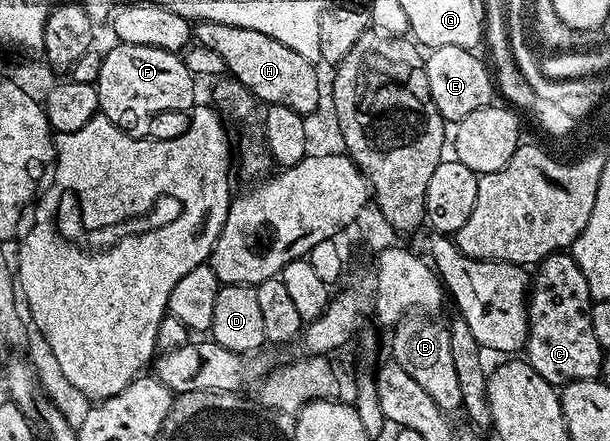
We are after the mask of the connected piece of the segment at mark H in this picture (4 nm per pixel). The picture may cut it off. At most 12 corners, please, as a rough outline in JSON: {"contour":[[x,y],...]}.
{"contour":[[195,23],[260,104],[317,109],[316,64],[257,29]]}

